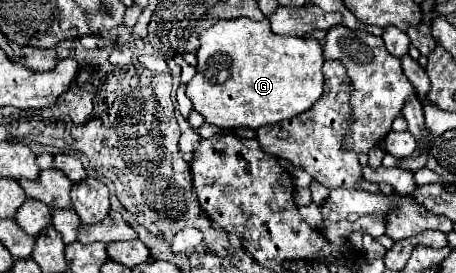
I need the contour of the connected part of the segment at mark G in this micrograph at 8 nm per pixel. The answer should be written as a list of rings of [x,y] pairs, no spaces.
[[[238,17],[230,21],[218,21],[200,35],[200,49],[196,53],[196,75],[188,83],[186,95],[190,97],[194,109],[204,117],[204,121],[220,129],[250,127],[258,129],[264,125],[278,123],[282,119],[292,119],[306,109],[310,109],[322,95],[324,75],[322,75],[322,45],[318,39],[302,39],[292,35],[278,35],[270,29],[270,21],[254,21],[248,17]]]

